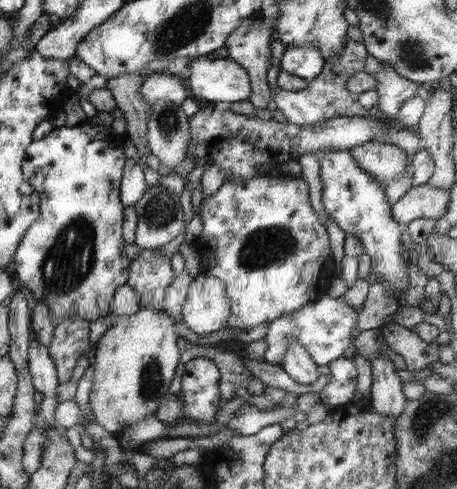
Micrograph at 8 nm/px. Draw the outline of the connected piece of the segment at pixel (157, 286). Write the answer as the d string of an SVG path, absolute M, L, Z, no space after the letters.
M144 249L137 259L131 260L126 285L136 291L144 305L162 310L160 304L174 278L168 257L161 256L156 249Z

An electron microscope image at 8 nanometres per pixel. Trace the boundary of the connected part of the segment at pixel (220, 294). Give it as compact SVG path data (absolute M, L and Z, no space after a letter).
M201 273L190 282L186 303L182 306L182 319L192 332L207 336L229 326L230 304L226 284Z

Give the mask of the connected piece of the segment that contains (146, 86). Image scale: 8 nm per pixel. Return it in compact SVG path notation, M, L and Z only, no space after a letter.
M157 73L146 80L141 86L141 95L149 104L157 100L169 100L176 104L184 102L187 96L187 74L173 75L168 73Z

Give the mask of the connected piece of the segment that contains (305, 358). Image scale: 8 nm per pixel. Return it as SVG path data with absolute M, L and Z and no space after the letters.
M290 343L280 366L300 384L312 384L318 380L319 365L312 360L300 343Z

